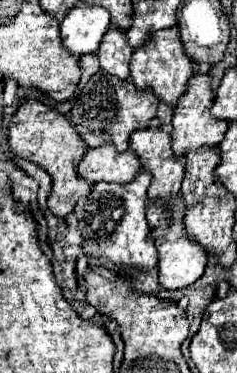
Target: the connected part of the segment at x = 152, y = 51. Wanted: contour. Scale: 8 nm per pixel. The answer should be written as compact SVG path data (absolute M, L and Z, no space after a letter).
M175 25L163 31L151 33L149 41L133 51L129 69L130 77L138 91L150 87L161 101L165 101L167 105L175 105L177 99L183 95L187 81L193 77L193 63L183 49L179 27Z

